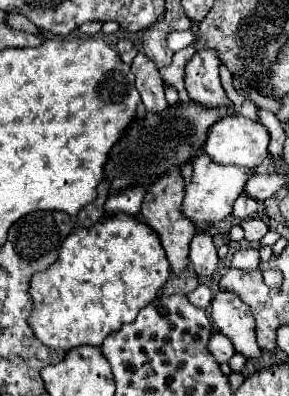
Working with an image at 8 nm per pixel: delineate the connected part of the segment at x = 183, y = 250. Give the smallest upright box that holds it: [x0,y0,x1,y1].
[141,167,195,273]

